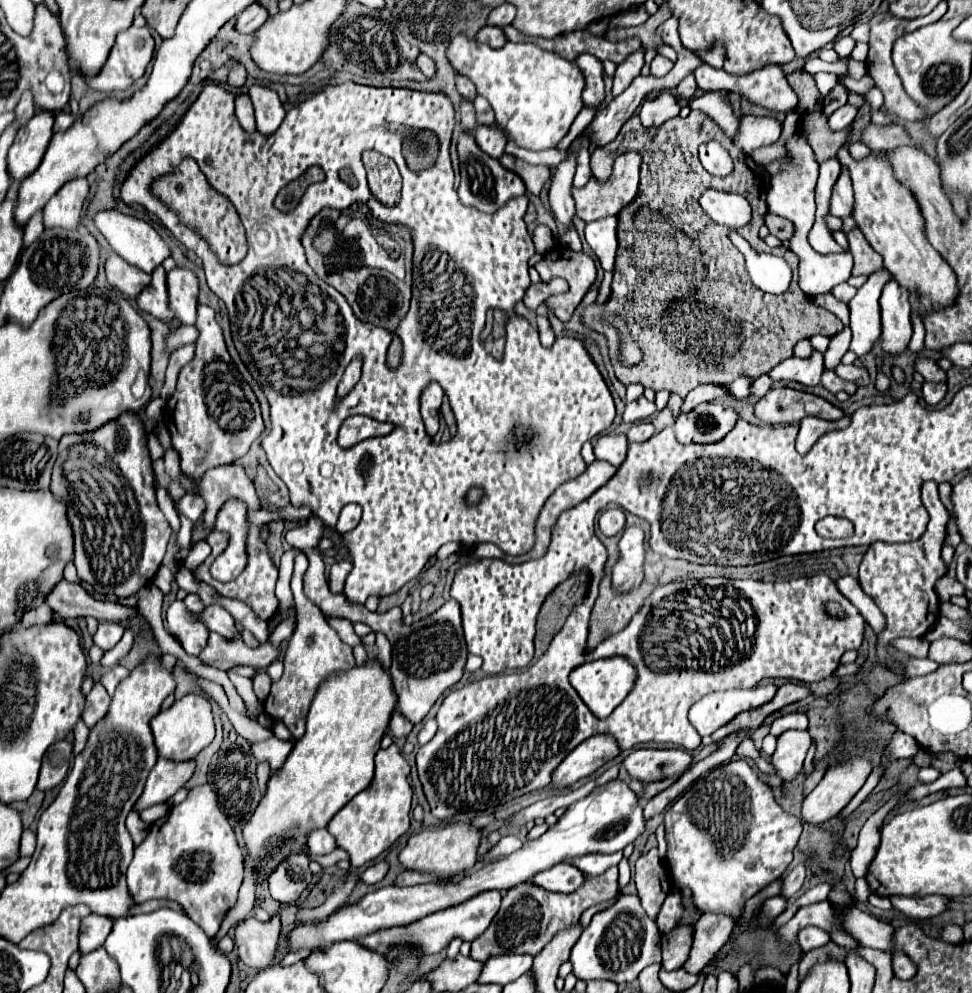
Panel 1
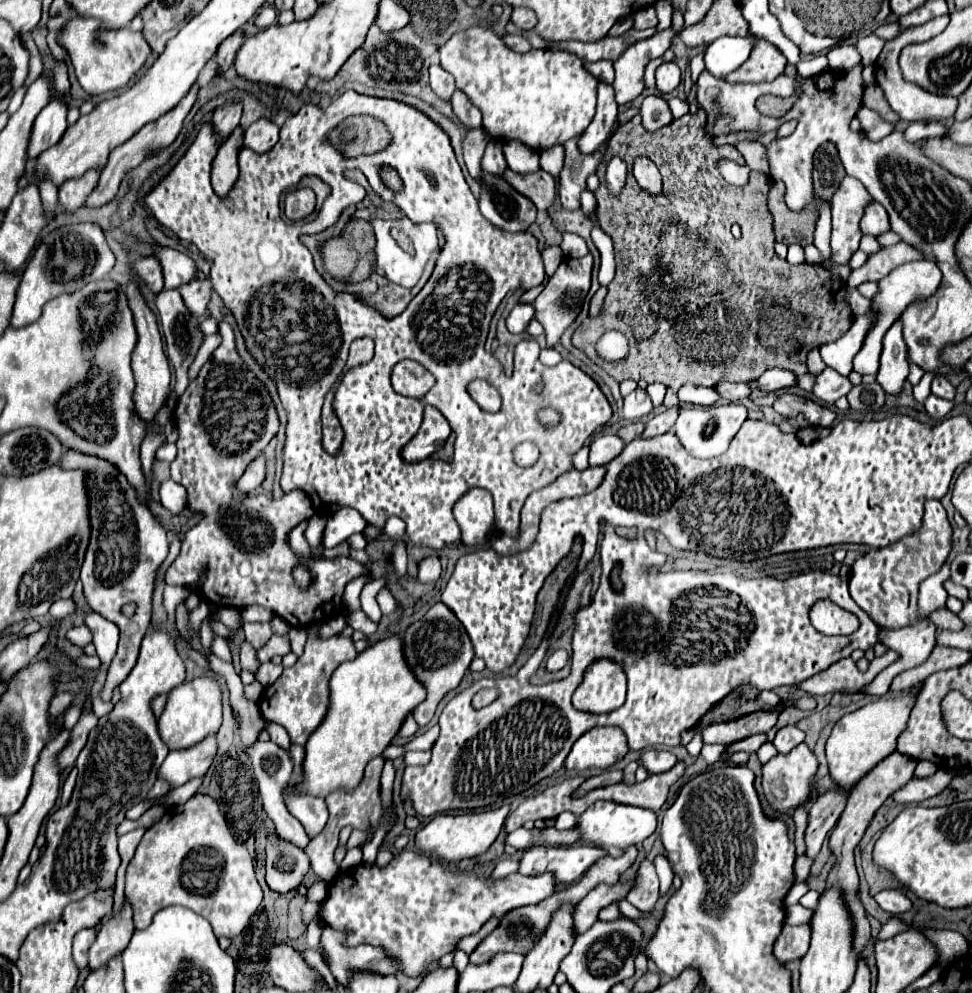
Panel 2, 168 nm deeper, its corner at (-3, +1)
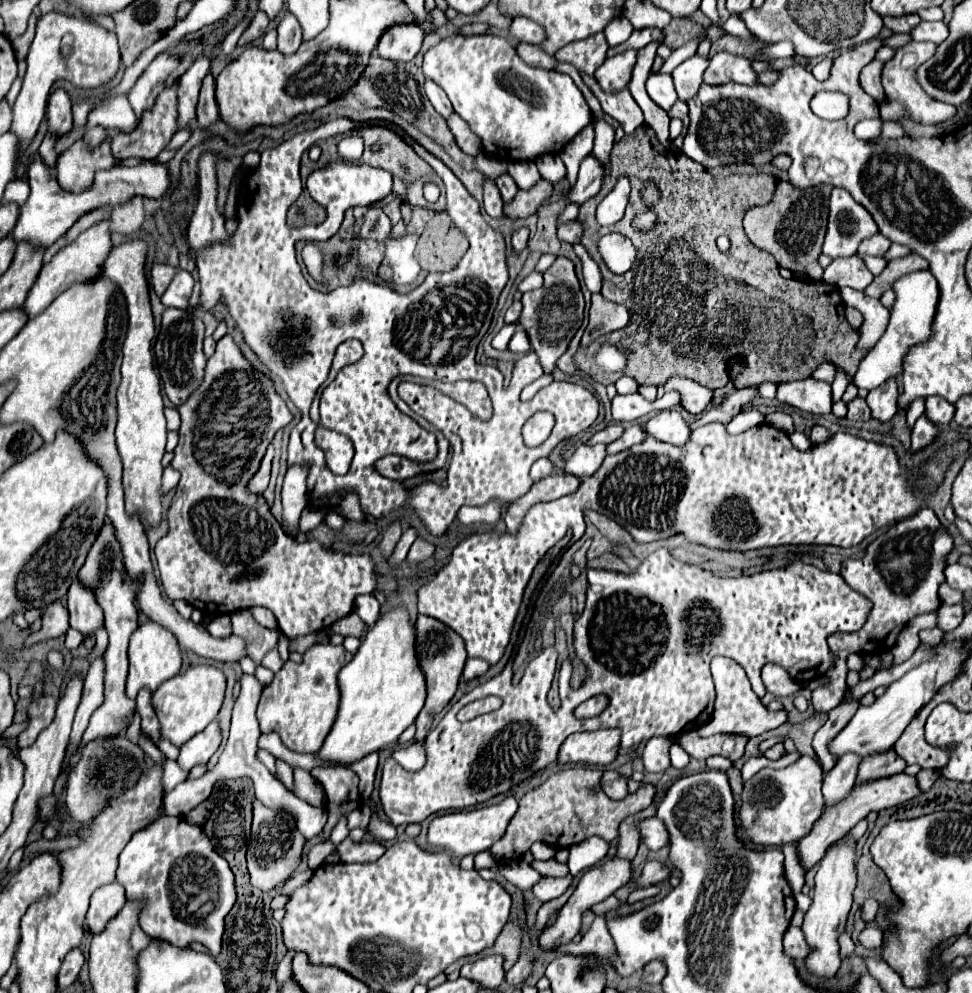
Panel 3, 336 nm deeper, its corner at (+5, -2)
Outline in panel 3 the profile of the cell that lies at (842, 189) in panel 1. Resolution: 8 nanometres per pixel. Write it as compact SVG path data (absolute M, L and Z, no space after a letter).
M876 234L876 236L872 236L872 238L868 238L868 240L864 240L864 242L860 244L858 256L884 256L884 254L888 252L890 244L892 244L892 242L890 242L886 236Z

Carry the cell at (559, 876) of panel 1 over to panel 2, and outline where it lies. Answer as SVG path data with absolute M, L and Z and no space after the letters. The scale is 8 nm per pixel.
M402 851L390 861L390 865L382 869L370 863L360 863L350 871L340 871L338 877L330 883L330 893L320 907L320 917L334 929L350 931L346 945L384 945L400 961L400 969L406 975L414 977L422 975L430 961L440 959L448 951L454 951L456 943L464 935L476 933L490 917L502 917L510 909L540 903L542 899L552 897L556 887L556 879L550 873L542 873L540 877L524 877L520 873L512 873L502 881L492 881L488 877L456 871L438 861L430 861L414 851Z

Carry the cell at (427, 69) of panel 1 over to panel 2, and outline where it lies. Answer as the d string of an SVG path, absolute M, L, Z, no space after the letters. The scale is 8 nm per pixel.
M438 63L430 65L428 73L430 73L430 87L434 89L434 93L442 99L450 99L454 89L456 89L456 85L452 81L452 75L448 71L444 71Z

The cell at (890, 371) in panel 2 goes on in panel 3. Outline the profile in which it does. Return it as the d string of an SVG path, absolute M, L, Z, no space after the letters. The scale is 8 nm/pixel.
M888 380L886 384L878 386L876 390L870 390L866 402L872 410L872 418L878 422L888 422L896 412L898 412L898 388L896 388L898 380Z

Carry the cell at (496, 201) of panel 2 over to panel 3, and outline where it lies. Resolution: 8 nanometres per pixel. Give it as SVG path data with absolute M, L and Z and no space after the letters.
M520 228L512 234L512 250L518 254L526 248L526 242L528 242L528 228Z

